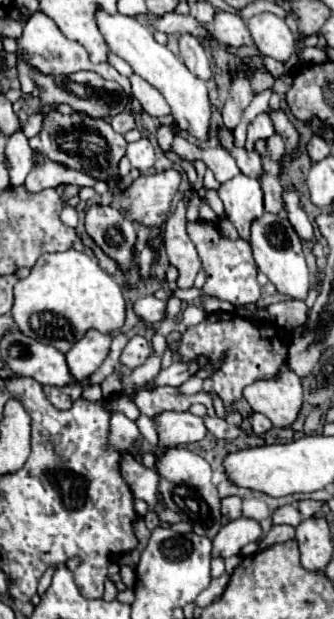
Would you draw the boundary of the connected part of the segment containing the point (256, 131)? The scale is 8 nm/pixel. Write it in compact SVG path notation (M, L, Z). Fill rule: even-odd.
M264 112L248 125L245 142L247 150L254 149L254 140L267 139L274 133L273 123L268 115L268 112Z

